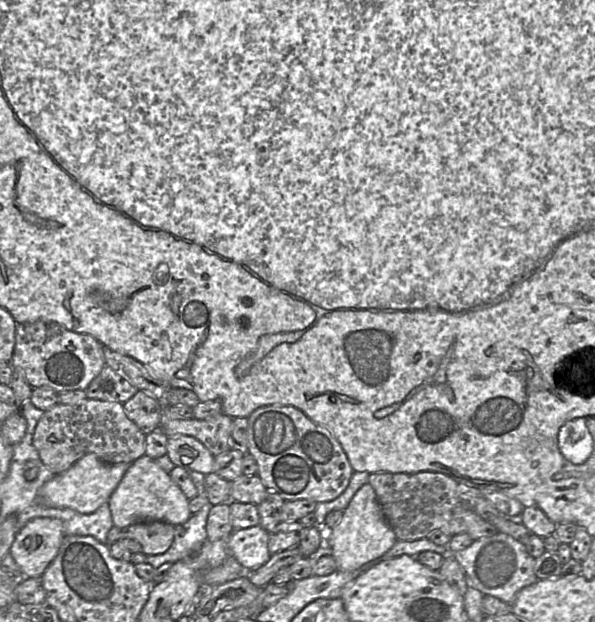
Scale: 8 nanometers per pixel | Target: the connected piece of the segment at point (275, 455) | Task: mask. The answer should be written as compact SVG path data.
M267 405L248 417L248 452L258 465L258 476L269 492L279 494L285 501L307 499L316 503L336 499L347 488L354 470L339 441L326 427L317 424L304 412L288 405Z

